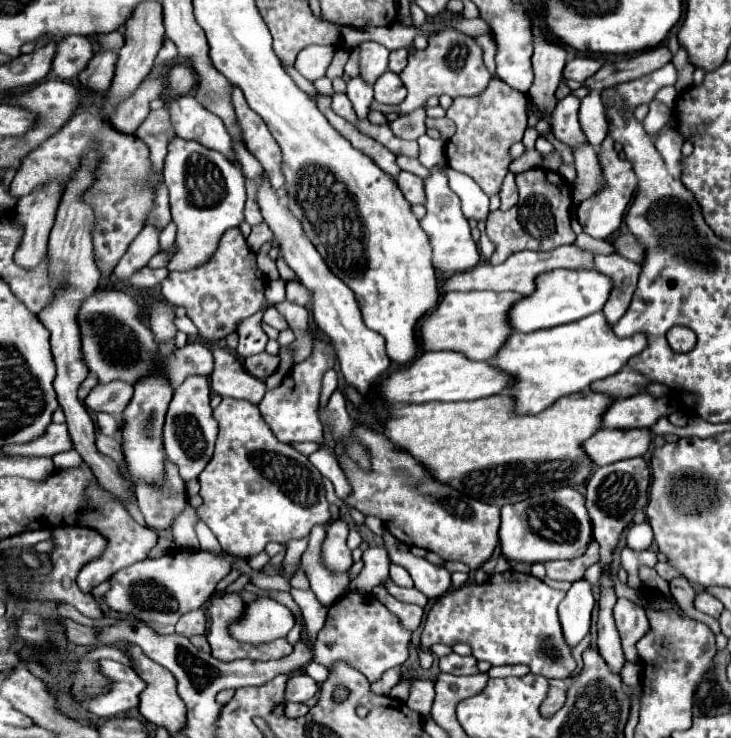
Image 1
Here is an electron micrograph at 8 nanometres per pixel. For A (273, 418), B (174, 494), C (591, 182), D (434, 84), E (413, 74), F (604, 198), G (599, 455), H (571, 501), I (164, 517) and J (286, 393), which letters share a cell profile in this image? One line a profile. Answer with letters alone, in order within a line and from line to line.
A J
B I
C
D E
F
G
H

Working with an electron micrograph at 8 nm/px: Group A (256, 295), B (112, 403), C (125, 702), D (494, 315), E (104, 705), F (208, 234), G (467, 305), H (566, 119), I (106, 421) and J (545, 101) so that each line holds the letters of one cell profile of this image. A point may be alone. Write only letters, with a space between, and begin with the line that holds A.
A
B
C E
D G
F
H
I
J

